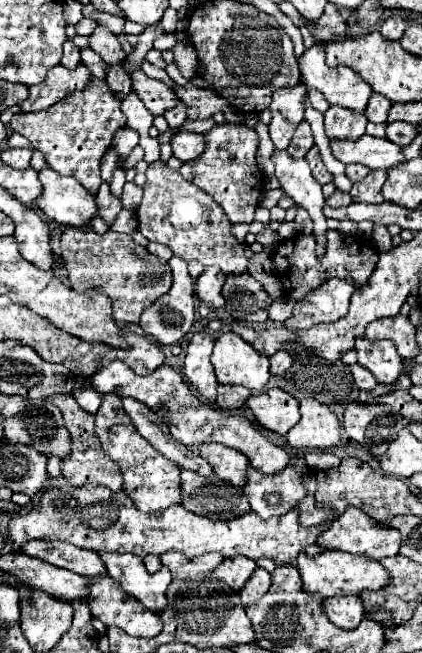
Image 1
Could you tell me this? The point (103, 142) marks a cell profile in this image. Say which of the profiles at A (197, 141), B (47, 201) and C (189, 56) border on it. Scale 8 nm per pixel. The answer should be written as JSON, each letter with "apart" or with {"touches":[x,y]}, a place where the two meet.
{"A":"apart","B":{"touches":[72,176]},"C":"apart"}

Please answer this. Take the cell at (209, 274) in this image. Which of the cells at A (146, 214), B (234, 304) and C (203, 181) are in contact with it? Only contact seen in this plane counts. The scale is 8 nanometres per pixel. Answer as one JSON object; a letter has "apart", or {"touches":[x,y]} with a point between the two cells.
{"A":{"touches":[217,267]},"B":{"touches":[221,292]},"C":"apart"}

